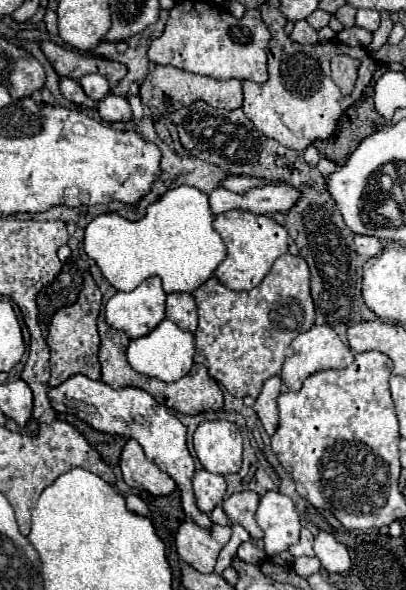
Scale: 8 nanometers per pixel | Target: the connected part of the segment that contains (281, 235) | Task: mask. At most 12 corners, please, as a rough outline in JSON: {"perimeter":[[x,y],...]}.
{"perimeter":[[228,210],[214,218],[228,254],[214,276],[252,290],[288,252],[270,216]]}

